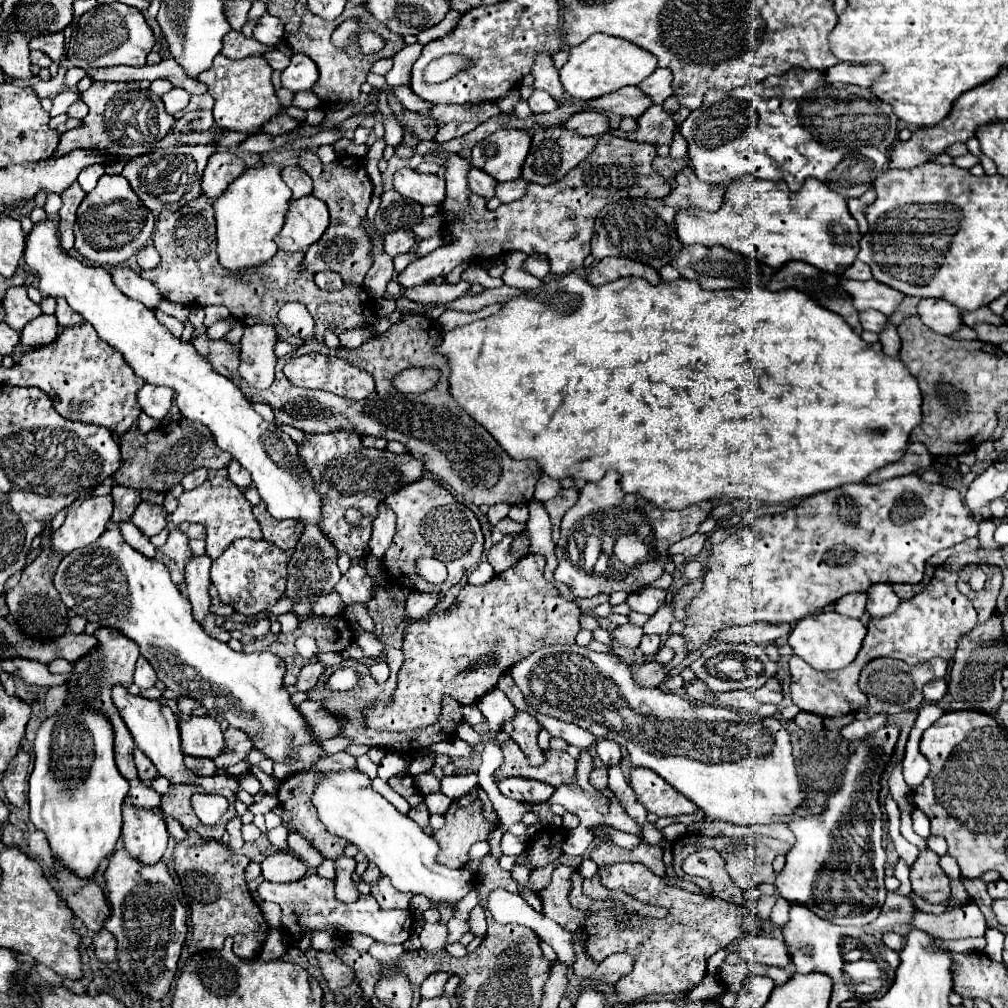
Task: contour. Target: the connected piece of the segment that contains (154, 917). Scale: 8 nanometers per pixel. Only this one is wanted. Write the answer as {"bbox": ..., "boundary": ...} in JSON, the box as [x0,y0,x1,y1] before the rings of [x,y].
{"bbox":[105,848,187,1000],"boundary":[[[123,848],[117,850],[105,870],[105,896],[111,908],[105,928],[117,938],[117,962],[127,980],[153,1000],[161,1000],[177,974],[187,924],[185,908],[177,898],[177,888],[163,862],[141,866]]]}

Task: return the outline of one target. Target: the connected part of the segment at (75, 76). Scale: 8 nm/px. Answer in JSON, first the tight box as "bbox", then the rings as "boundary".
{"bbox":[64,68,86,89],"boundary":[[[71,68],[69,69],[64,77],[65,85],[69,89],[76,88],[79,81],[86,76],[86,71],[82,68]]]}

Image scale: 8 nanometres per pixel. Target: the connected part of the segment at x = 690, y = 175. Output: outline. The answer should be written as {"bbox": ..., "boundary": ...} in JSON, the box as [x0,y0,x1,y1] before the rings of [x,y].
{"bbox":[665,166,725,212],"boundary":[[[691,166],[683,168],[675,176],[677,186],[671,190],[669,196],[665,196],[665,204],[671,208],[701,208],[705,212],[715,212],[721,208],[725,198],[725,186],[721,184],[705,184],[701,182]]]}

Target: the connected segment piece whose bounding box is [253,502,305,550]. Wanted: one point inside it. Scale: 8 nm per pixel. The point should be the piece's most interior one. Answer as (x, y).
(285, 533)

